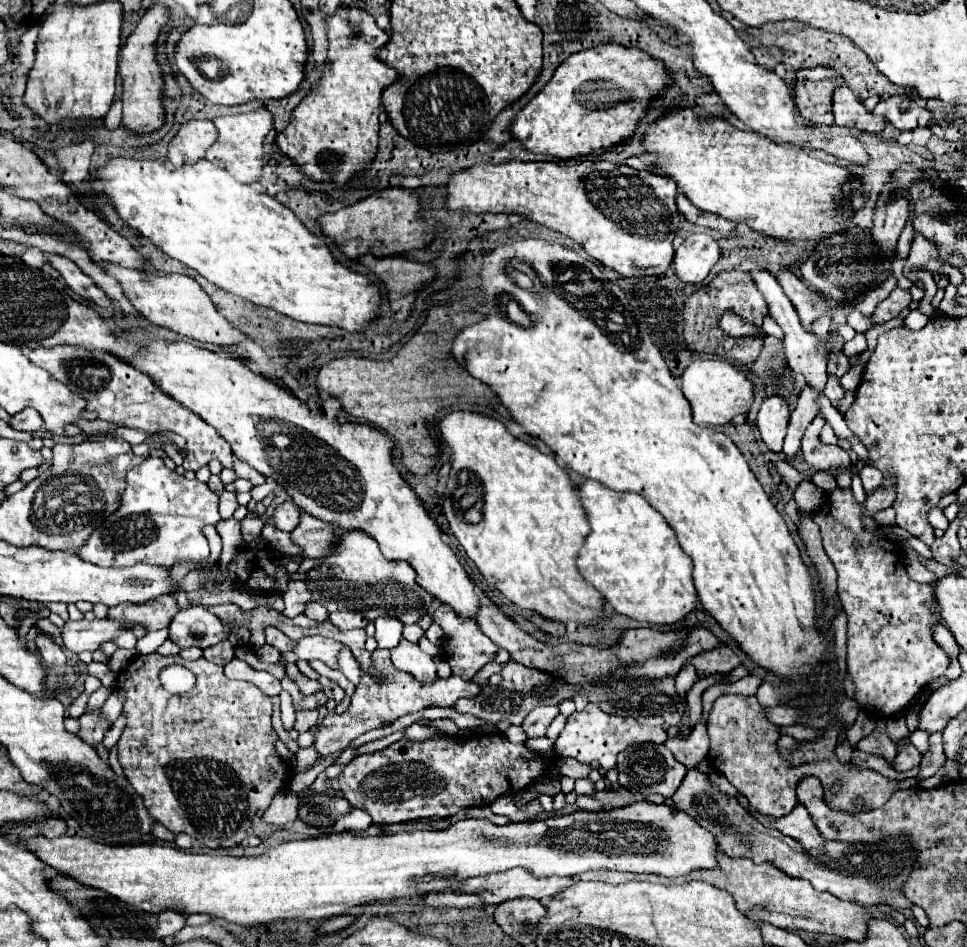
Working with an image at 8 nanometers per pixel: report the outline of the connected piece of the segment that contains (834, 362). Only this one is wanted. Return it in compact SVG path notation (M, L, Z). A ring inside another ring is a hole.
M839 346L839 350L835 350L835 354L831 354L831 362L827 366L827 372L829 374L835 374L835 376L843 376L845 372L849 371L849 360L847 356L841 352L843 346Z

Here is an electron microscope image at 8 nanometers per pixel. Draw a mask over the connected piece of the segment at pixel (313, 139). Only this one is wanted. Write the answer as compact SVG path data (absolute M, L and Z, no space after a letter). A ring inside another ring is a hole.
M339 6L335 14L325 16L325 28L329 48L327 60L321 66L321 78L293 108L287 128L277 134L277 146L295 164L299 164L301 172L307 174L311 180L333 180L337 182L337 186L343 186L351 176L365 170L367 164L375 158L381 92L397 80L397 70L385 66L377 58L377 50L389 40L389 34L375 24L375 18L367 10L357 6Z

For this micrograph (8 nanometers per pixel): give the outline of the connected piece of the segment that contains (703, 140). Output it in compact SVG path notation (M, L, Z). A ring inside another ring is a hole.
M691 106L665 108L663 116L649 124L643 140L645 152L653 158L655 172L665 178L673 178L677 188L687 196L687 200L703 212L713 212L727 220L745 222L749 228L763 232L773 238L797 238L797 240L819 240L833 232L845 228L845 222L853 216L851 202L837 204L835 200L843 194L841 184L851 180L851 172L839 164L823 162L809 156L805 150L777 144L753 130L735 128L729 120L721 116L699 116Z

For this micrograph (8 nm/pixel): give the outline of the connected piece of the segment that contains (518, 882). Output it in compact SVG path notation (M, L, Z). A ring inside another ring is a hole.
M515 868L509 872L493 872L485 876L475 876L463 882L463 892L473 892L483 898L485 904L497 906L499 902L513 900L513 898L549 898L565 888L571 886L571 878L533 878L529 872Z

